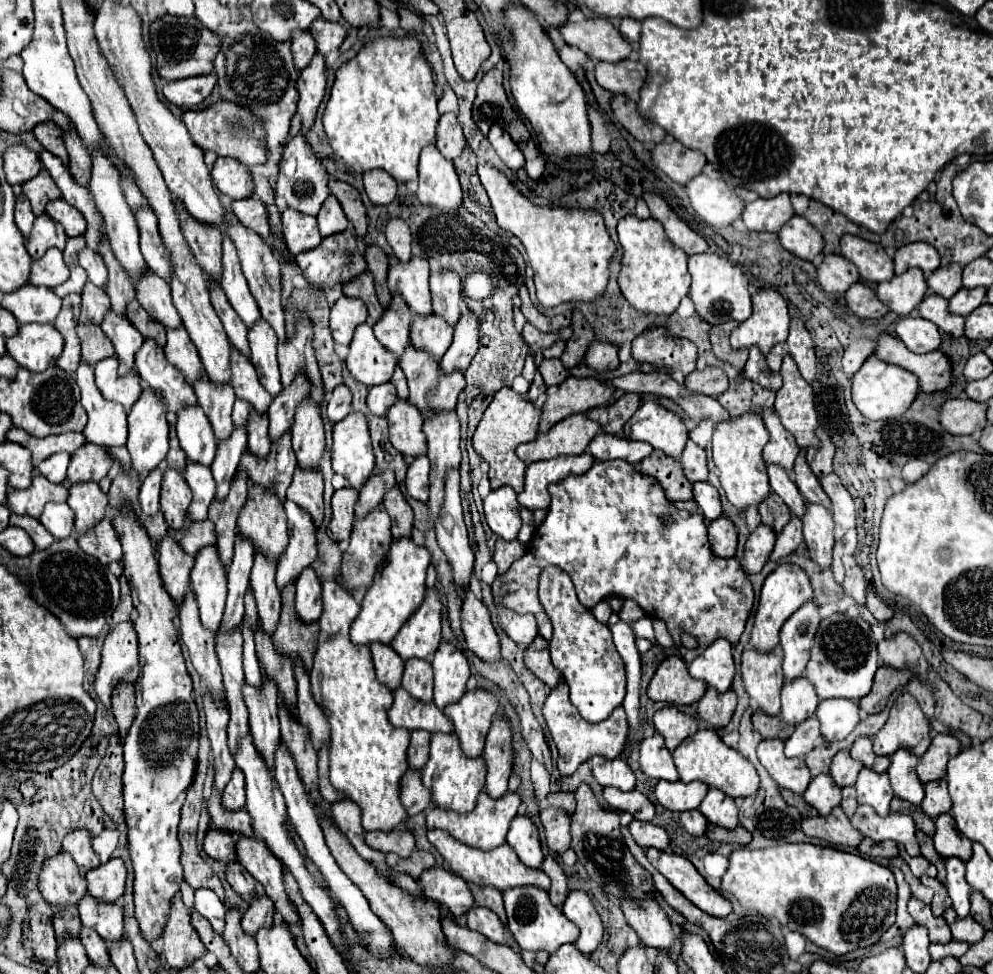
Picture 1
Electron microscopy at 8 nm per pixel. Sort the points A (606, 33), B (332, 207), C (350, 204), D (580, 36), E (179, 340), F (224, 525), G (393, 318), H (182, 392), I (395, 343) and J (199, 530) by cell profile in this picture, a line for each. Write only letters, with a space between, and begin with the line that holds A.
A D
B
C
E
F
G I
H
J

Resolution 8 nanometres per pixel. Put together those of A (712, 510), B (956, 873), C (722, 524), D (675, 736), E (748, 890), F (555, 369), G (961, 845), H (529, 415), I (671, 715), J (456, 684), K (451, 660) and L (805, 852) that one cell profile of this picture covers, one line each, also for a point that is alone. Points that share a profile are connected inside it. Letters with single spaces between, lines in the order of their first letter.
A
B
C
D I
E L
F
G
H
J K

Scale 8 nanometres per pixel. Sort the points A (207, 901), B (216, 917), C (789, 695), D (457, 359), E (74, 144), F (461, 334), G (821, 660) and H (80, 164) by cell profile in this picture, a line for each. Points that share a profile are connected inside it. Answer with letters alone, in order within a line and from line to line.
A B
C
D F
E H
G

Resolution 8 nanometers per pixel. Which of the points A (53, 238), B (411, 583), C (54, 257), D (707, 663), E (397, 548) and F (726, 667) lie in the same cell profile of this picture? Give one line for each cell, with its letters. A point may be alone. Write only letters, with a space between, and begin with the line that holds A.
A
B E
C
D F

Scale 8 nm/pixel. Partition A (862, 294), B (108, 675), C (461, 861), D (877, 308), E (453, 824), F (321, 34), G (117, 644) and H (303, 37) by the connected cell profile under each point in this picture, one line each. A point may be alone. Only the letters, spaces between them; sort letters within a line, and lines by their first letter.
A D
B G
C
E
F
H

